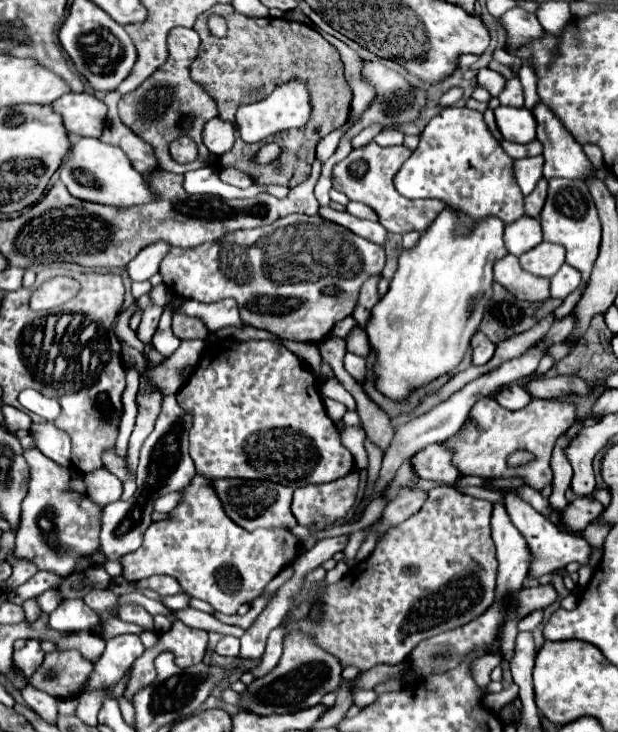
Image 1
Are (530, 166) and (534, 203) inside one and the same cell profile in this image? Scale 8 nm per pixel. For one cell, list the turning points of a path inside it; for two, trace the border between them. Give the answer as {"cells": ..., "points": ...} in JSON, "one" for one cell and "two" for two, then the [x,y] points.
{"cells":"two","points":[[524,196],[530,195],[535,190],[537,183],[544,176]]}

